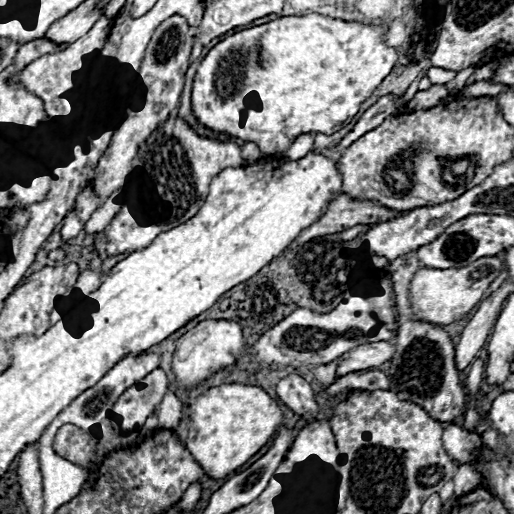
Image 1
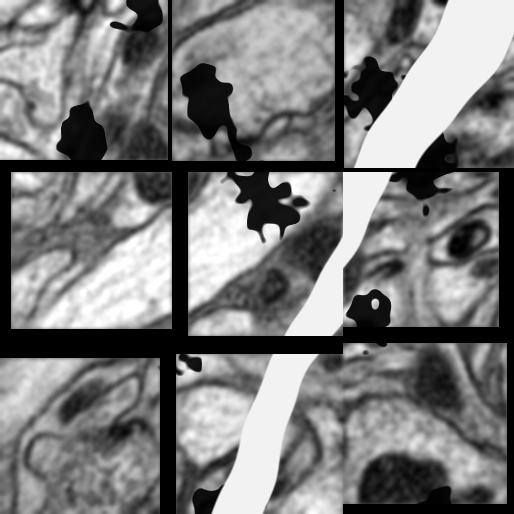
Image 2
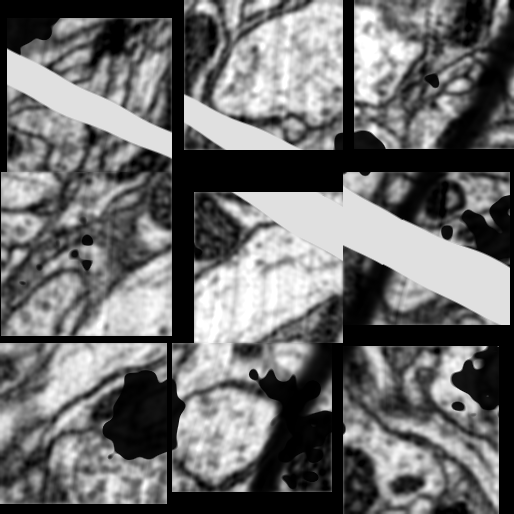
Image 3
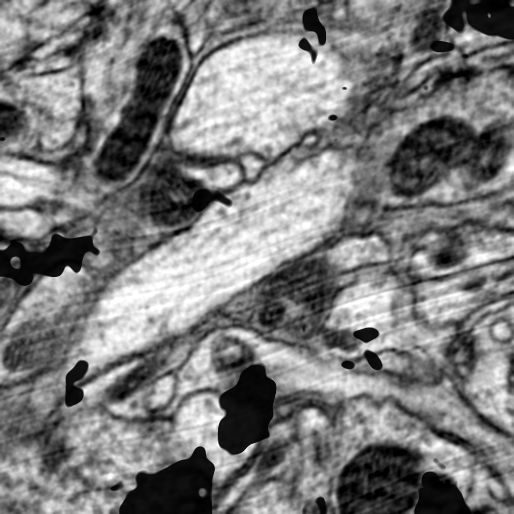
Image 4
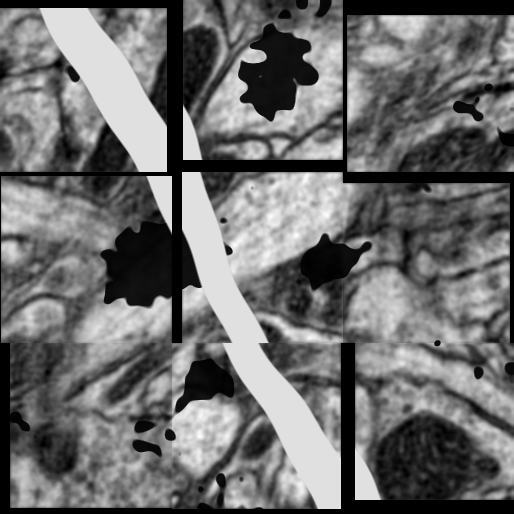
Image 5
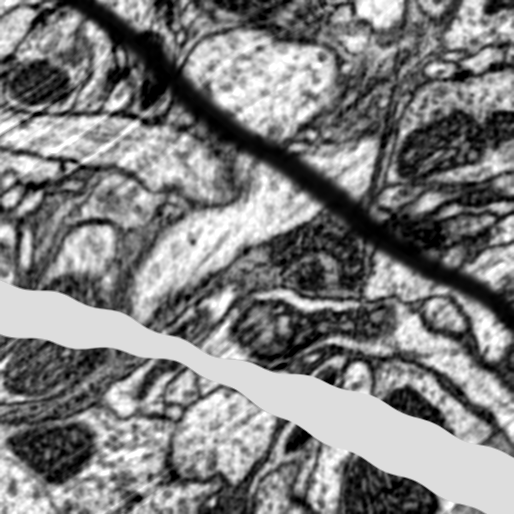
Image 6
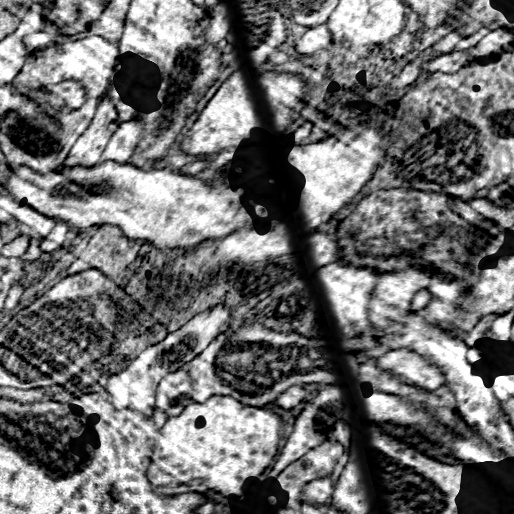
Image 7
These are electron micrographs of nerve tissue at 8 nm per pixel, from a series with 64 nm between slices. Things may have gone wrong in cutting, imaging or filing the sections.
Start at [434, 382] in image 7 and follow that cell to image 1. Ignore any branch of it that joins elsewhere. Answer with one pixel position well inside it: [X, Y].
[375, 354]

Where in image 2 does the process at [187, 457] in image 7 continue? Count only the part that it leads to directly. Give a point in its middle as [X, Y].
[208, 421]

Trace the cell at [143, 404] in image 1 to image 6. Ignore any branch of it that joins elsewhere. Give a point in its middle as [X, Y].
[183, 393]

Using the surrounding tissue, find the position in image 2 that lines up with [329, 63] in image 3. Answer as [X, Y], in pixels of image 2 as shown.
[266, 70]

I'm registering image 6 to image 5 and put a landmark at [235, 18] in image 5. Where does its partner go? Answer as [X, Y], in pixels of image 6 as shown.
[186, 13]

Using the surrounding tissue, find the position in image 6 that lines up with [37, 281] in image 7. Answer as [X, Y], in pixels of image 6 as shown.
[44, 239]

